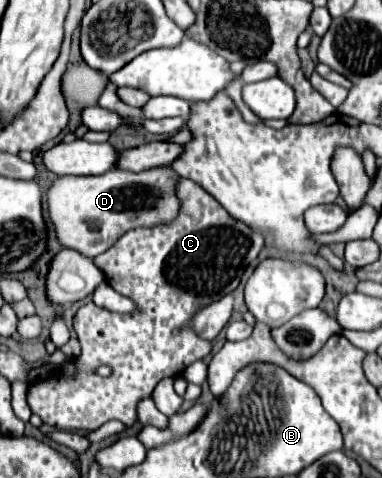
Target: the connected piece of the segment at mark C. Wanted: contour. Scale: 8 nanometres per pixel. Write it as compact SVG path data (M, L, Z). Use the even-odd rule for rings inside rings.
M180 180L178 194L182 200L182 208L176 224L130 230L122 238L118 238L118 242L110 250L94 258L94 264L106 274L108 284L122 296L134 298L140 310L136 314L116 314L100 310L94 302L86 302L78 308L74 316L74 330L78 334L82 352L78 358L74 358L74 376L66 376L64 370L58 368L48 378L40 378L28 384L28 406L44 420L44 424L56 430L78 434L94 432L112 418L124 422L126 426L132 426L136 422L138 398L150 396L160 380L180 376L186 366L210 354L212 342L200 338L188 324L198 310L210 306L212 302L238 288L246 266L260 254L264 236L248 228L244 222L232 218L206 190L202 190L192 180ZM102 364L112 368L110 378L96 376L96 366Z

